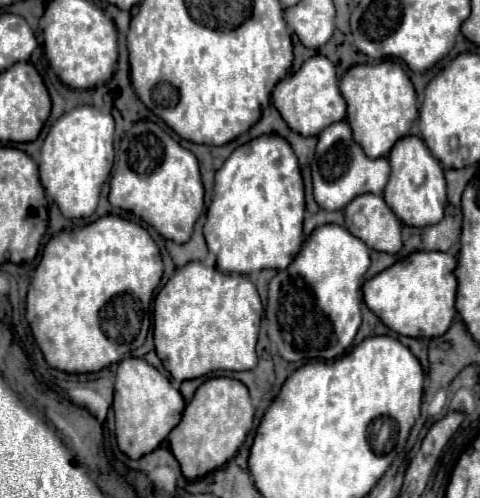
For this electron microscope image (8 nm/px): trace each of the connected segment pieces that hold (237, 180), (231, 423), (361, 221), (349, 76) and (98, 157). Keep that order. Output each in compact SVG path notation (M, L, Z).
M262 135L242 147L238 147L228 159L226 163L220 167L220 171L216 173L216 199L212 199L206 208L206 223L204 223L204 237L209 252L216 256L216 265L220 271L224 273L252 273L252 271L260 271L260 269L286 269L294 257L298 255L300 247L302 247L302 221L304 221L304 183L302 183L302 175L300 175L300 167L298 167L298 159L290 147L290 143L278 135Z
M214 377L202 383L194 393L194 399L186 405L182 421L168 435L170 449L182 467L182 475L188 481L198 481L204 475L220 469L244 443L252 427L252 419L254 405L244 383L228 377Z
M358 195L350 201L344 213L346 229L352 235L358 235L358 239L362 239L370 249L392 255L402 249L402 225L380 195Z
M380 61L374 65L354 65L346 71L340 81L340 93L348 103L346 121L354 131L354 141L370 155L370 159L378 159L390 153L394 143L408 135L416 115L416 91L396 61Z
M92 105L64 113L48 131L40 155L40 181L68 219L90 217L98 207L104 181L114 165L114 117Z

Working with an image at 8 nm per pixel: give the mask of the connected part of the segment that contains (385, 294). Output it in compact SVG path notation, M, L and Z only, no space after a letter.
M416 251L366 281L362 287L364 303L380 317L384 325L400 335L416 339L440 337L448 331L456 313L454 303L458 281L454 279L454 267L456 257L450 253Z

